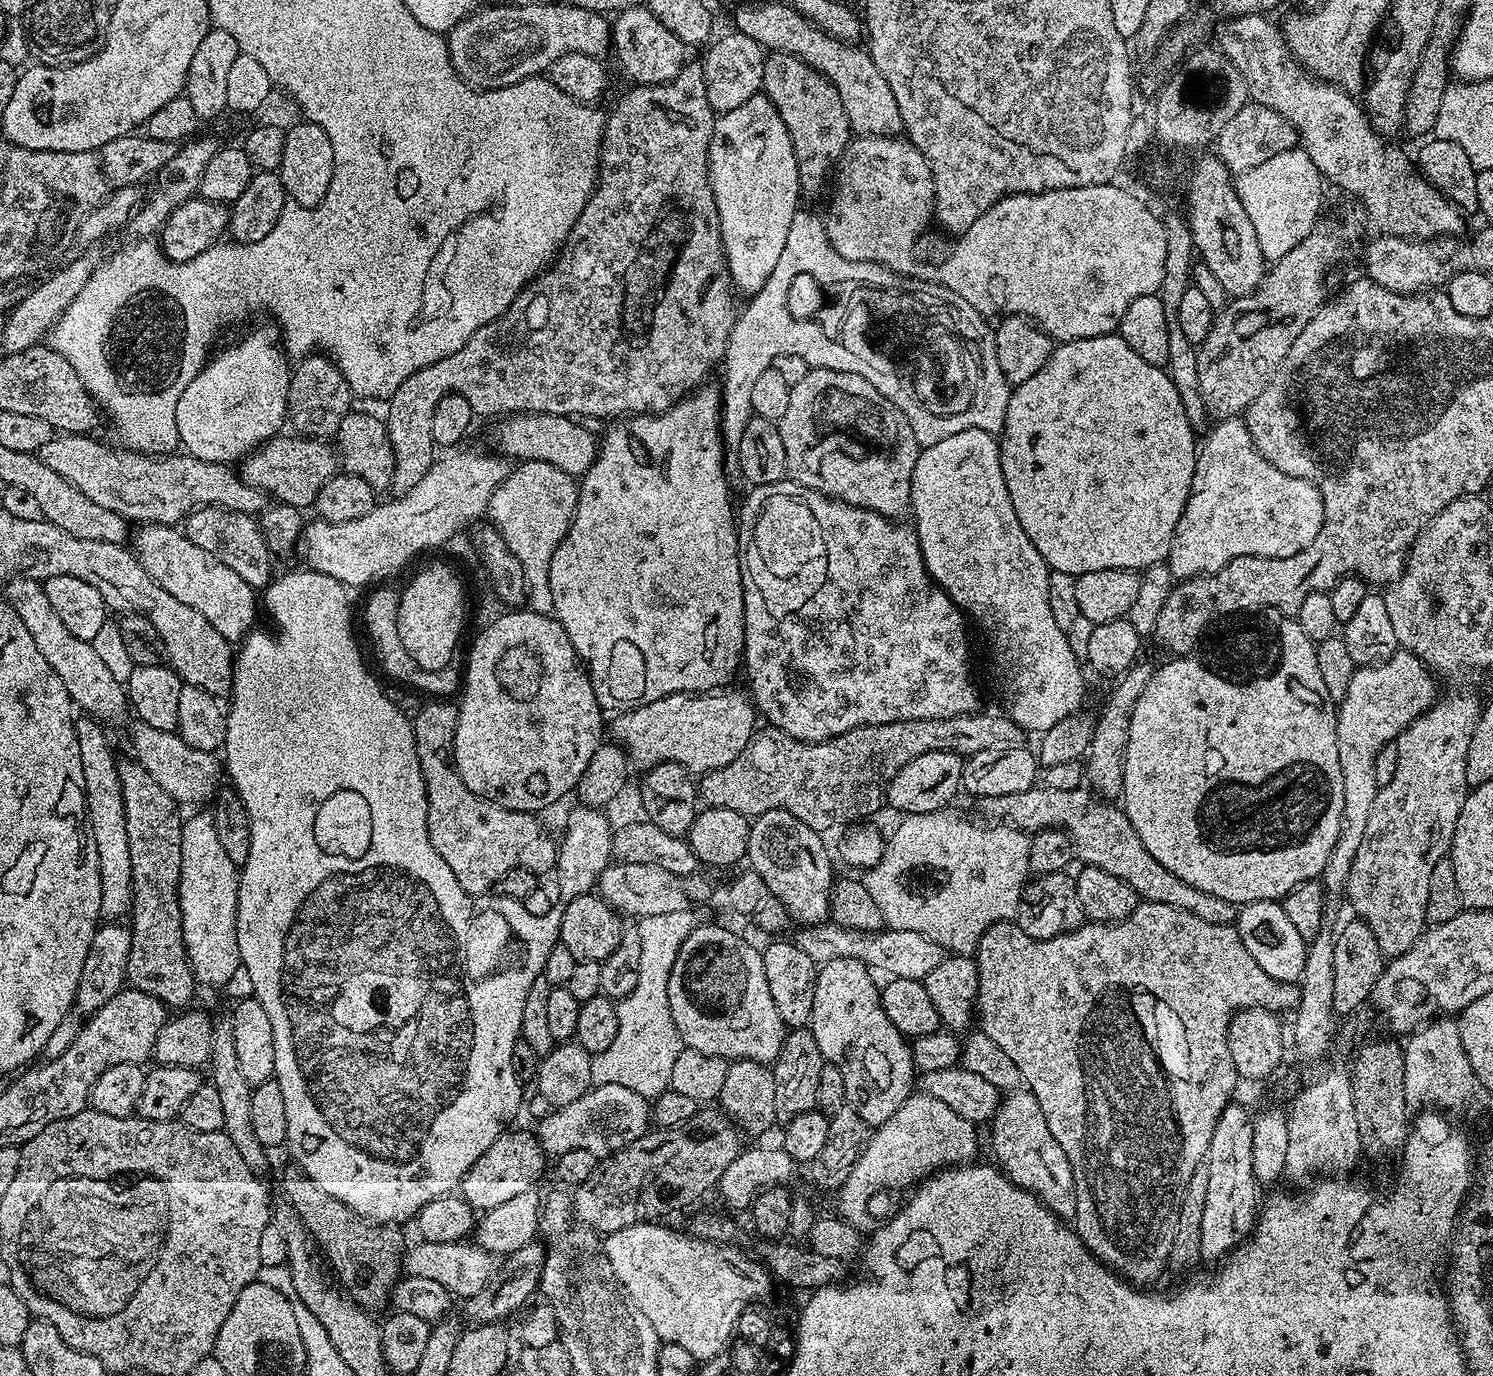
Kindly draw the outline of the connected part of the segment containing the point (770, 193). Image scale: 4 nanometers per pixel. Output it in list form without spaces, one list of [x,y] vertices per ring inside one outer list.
[[[757,95],[750,102],[742,102],[738,110],[715,117],[708,177],[720,219],[728,276],[737,293],[745,292],[745,297],[751,298],[774,274],[774,266],[786,250],[786,234],[790,234],[790,222],[798,211],[796,203],[802,199],[794,146],[786,122],[777,116],[768,96]]]

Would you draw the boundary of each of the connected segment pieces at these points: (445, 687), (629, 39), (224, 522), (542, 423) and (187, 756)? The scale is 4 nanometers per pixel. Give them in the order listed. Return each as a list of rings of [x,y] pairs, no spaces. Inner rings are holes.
[[[376,586],[369,591],[373,592],[369,594],[368,601],[364,604],[364,628],[368,631],[368,640],[372,643],[372,652],[380,659],[385,674],[393,676],[396,680],[401,680],[404,684],[409,684],[412,688],[417,688],[420,692],[429,692],[427,694],[429,697],[451,697],[451,692],[455,688],[457,691],[461,687],[461,673],[455,672],[455,667],[452,666],[431,672],[422,666],[418,666],[418,662],[414,662],[414,658],[410,658],[410,654],[406,654],[406,650],[398,638],[398,626],[396,625],[396,611],[400,605],[400,592],[397,589],[384,587],[388,586]]]
[[[647,6],[639,8],[627,8],[615,13],[610,24],[612,30],[611,47],[616,48],[616,60],[620,68],[632,79],[633,85],[637,84],[661,84],[670,82],[670,78],[678,75],[685,66],[686,46],[654,14]]]
[[[197,508],[195,512],[188,513],[182,524],[182,531],[190,538],[190,542],[194,542],[194,546],[202,546],[206,554],[214,554],[218,562],[230,566],[230,570],[234,570],[234,574],[238,574],[238,578],[245,580],[251,588],[263,590],[273,579],[274,557],[260,533],[255,515],[225,508]]]
[[[520,413],[503,419],[499,424],[501,424],[498,436],[498,444],[501,448],[499,451],[505,457],[518,456],[516,458],[522,462],[548,461],[573,478],[584,475],[599,452],[597,437],[594,438],[593,434],[580,426],[581,423],[573,417]]]
[[[139,722],[133,725],[131,755],[146,769],[150,778],[176,800],[177,805],[200,804],[215,797],[222,784],[222,760],[216,752],[198,750],[176,732],[154,730],[154,726]]]

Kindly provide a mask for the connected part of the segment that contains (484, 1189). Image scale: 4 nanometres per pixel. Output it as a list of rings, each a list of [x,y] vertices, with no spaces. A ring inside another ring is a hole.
[[[501,1132],[499,1138],[484,1151],[482,1158],[470,1166],[470,1170],[460,1181],[459,1195],[464,1197],[465,1204],[473,1210],[487,1210],[517,1197],[523,1191],[534,1188],[535,1180],[539,1178],[544,1168],[546,1157],[540,1149],[535,1135],[528,1132]]]

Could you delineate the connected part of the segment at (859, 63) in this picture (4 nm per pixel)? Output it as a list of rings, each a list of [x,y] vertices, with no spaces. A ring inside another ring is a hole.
[[[744,2],[735,9],[734,13],[736,13],[735,31],[746,34],[765,50],[785,52],[791,56],[797,56],[799,60],[821,72],[832,83],[834,90],[838,90],[838,94],[842,98],[842,110],[846,110],[846,118],[857,137],[899,137],[904,132],[902,114],[898,111],[898,102],[894,99],[894,90],[890,90],[890,82],[886,82],[882,70],[878,70],[878,66],[874,66],[871,51],[864,49],[863,52],[862,49],[856,48],[860,46],[855,43],[839,40],[830,34],[826,34],[817,24],[811,24],[806,17],[798,14],[798,10],[794,10],[782,2],[776,2],[776,4],[745,4]]]

